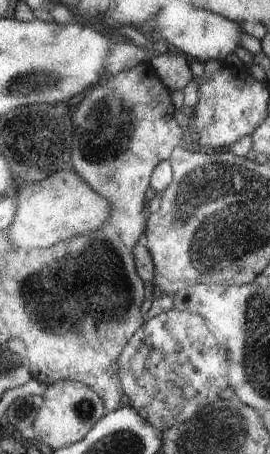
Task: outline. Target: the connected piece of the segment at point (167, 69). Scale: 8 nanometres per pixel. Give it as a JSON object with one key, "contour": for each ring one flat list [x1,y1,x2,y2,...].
{"contour":[[181,52,165,53,158,57,152,57,149,63,171,92,185,89,193,79,189,61]]}

